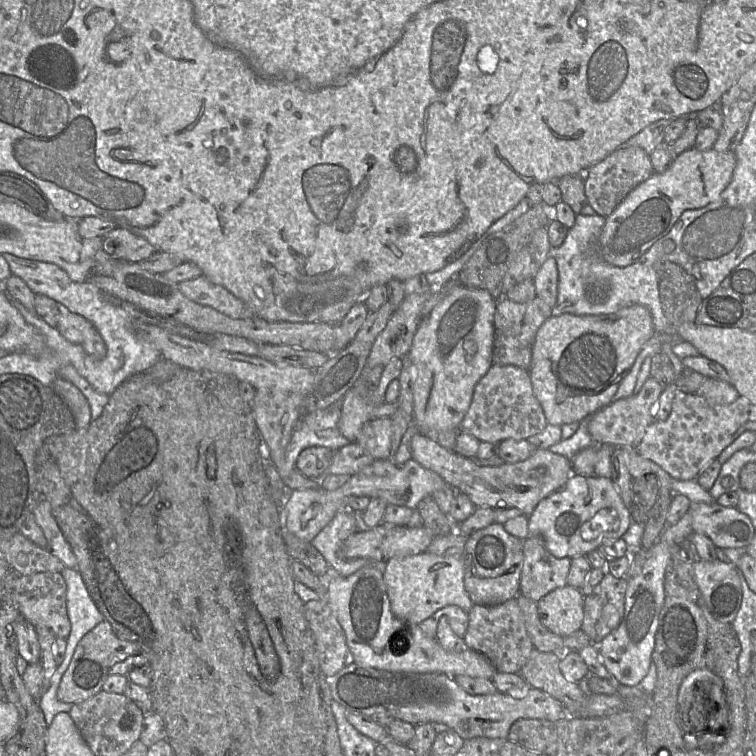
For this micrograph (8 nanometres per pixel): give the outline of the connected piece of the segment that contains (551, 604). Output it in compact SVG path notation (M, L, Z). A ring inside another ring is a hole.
M569 585L557 588L537 602L542 624L563 638L578 631L584 619L584 594Z

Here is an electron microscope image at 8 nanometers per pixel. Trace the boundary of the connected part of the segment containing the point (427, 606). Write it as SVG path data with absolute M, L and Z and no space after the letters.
M425 551L416 555L393 557L385 562L384 581L392 613L407 626L420 625L439 609L456 605L469 612L474 605L465 587L465 565L463 557L441 556Z

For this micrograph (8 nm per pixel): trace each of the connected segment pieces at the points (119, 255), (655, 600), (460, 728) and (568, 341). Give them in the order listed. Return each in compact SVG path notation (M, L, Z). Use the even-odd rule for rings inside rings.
M121 227L112 229L103 237L103 249L113 258L126 262L140 262L156 251L145 238Z
M658 540L648 551L642 572L629 579L625 596L625 611L619 626L598 644L601 661L619 685L639 686L652 662L658 620L665 601L665 571L670 558L670 545Z
M353 662L329 679L329 687L333 699L348 711L358 712L365 716L385 714L415 726L423 723L433 723L438 727L447 725L464 740L477 737L506 739L508 738L510 727L519 719L555 721L570 716L565 705L560 700L540 689L531 687L523 698L513 698L499 691L493 694L471 695L460 687L454 677L439 672L389 671L365 668Z
M639 304L623 307L610 314L563 313L548 318L536 333L528 369L534 395L540 402L548 423L562 426L580 422L611 404L621 381L627 376L636 357L653 334L651 313Z

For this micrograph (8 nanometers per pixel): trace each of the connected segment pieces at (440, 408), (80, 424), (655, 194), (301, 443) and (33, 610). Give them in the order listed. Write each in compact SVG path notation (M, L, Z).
M457 283L442 296L429 315L421 319L407 356L416 367L414 421L426 436L430 431L458 430L469 410L476 384L493 365L496 307L497 301L488 291Z
M57 377L50 387L71 410L76 429L85 429L92 419L90 405L84 394L73 383L62 377Z
M691 147L675 156L663 173L653 173L632 189L608 215L599 237L603 259L618 267L629 266L659 239L687 209L697 209L716 201L730 183L736 165L735 152L700 151Z
M335 403L326 409L317 410L301 417L286 448L286 462L283 467L277 467L282 480L294 470L297 458L304 449L321 446L337 451L350 443L337 428L340 415L340 404Z
M60 572L17 575L14 601L21 616L35 628L45 627L51 630L57 638L68 638L71 624L67 611L67 584Z

